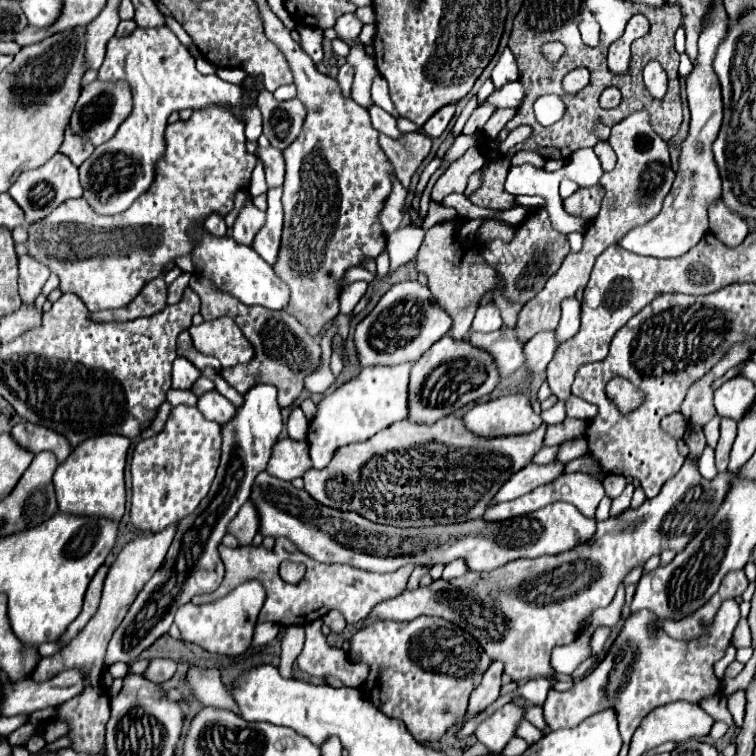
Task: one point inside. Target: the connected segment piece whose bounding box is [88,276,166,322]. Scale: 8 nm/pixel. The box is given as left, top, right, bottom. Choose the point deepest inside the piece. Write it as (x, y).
(152, 298)

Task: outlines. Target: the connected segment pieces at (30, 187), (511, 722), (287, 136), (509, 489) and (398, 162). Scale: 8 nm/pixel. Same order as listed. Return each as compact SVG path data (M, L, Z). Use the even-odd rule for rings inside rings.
M52 156L44 166L36 170L24 172L8 190L12 200L22 208L26 216L26 224L34 224L44 220L58 204L70 200L70 198L80 198L82 196L82 186L78 180L78 168L66 158L66 156Z
M514 702L504 704L492 716L484 718L476 726L474 736L478 738L478 742L486 744L490 752L500 752L508 744L508 740L514 738L514 730L522 716L524 716L522 706L516 706Z
M264 90L258 94L256 106L264 116L264 136L270 140L270 146L286 150L302 130L306 106L300 100L276 102L274 96Z
M552 462L546 466L536 466L536 464L528 464L524 466L520 472L516 472L492 498L490 504L498 504L498 502L508 502L514 498L520 498L528 492L532 492L534 488L552 482L556 476L560 476L564 464Z
M419 131L405 133L404 144L396 144L394 140L388 140L388 136L379 133L379 144L388 160L392 160L396 168L396 178L408 190L414 172L418 170L422 160L430 154L432 148L430 138Z

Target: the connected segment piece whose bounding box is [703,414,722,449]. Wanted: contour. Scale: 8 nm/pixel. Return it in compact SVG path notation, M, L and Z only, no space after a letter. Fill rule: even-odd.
M716 414L710 422L708 422L704 427L703 427L703 432L706 438L707 445L715 449L717 442L720 437L720 432L719 432L719 425L720 425L720 420L721 416Z

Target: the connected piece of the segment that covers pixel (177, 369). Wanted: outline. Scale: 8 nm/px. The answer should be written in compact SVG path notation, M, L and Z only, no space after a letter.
M176 358L176 360L174 360L172 388L190 390L192 384L194 384L198 378L200 378L200 370L192 368L192 364L188 364L188 360L184 360L184 358Z

